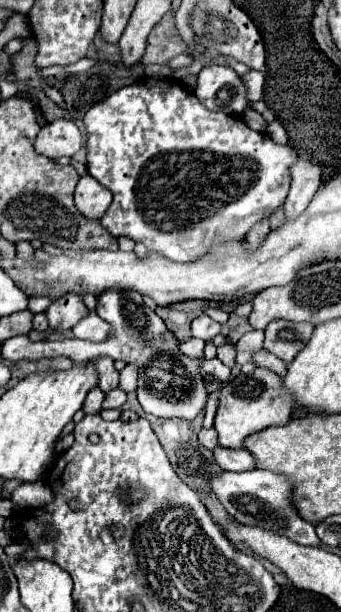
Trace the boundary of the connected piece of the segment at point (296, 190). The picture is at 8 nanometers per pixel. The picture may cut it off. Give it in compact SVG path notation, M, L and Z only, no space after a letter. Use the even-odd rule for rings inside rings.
M297 158L297 162L289 168L291 172L291 190L285 200L285 216L297 218L311 202L313 194L321 186L321 168L305 158Z

